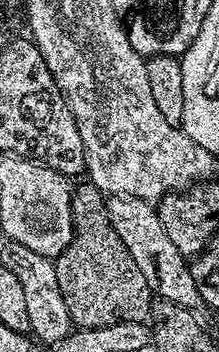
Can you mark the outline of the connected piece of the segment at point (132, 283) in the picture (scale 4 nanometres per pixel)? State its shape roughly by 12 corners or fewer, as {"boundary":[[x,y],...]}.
{"boundary":[[74,210],[54,267],[74,324],[144,323],[155,303],[108,210]]}

